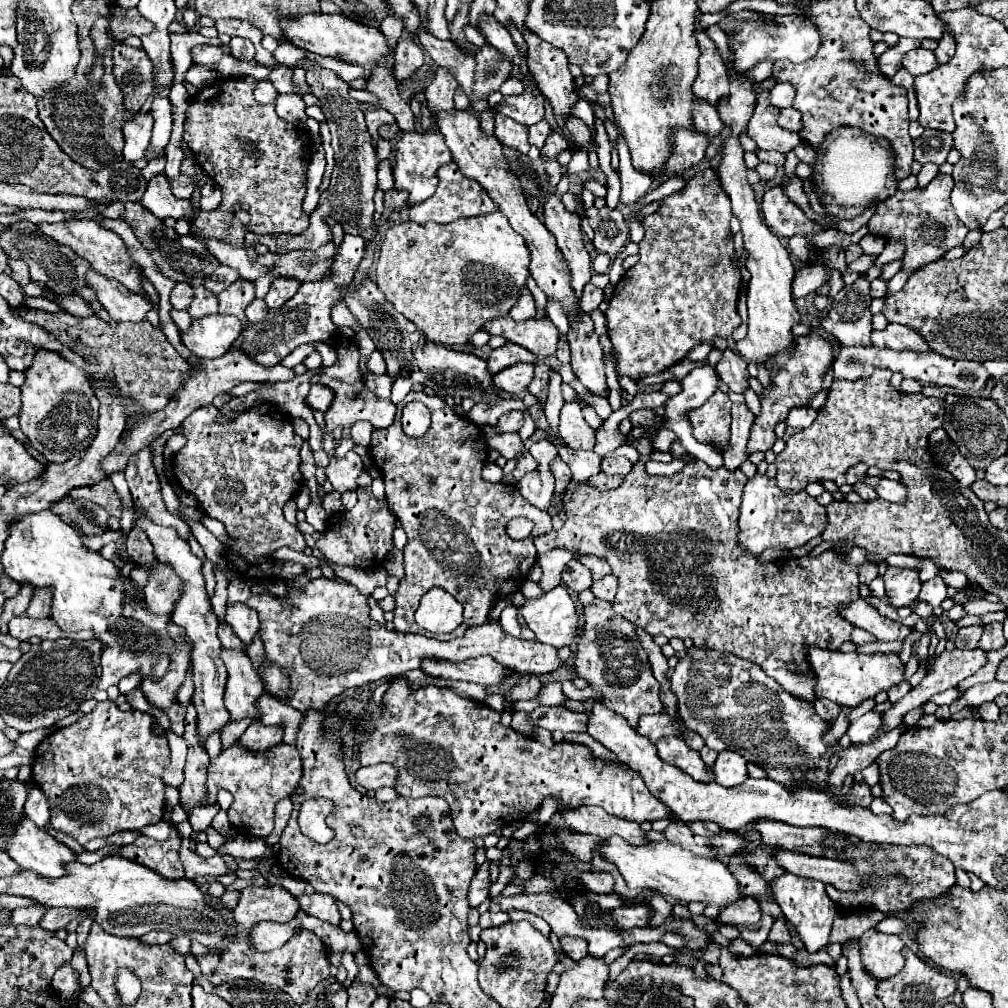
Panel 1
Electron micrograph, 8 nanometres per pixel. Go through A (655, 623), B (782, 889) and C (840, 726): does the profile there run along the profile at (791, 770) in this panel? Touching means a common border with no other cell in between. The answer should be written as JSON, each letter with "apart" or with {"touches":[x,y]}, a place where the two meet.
{"A":{"touches":[759,666]},"B":"apart","C":{"touches":[822,736]}}

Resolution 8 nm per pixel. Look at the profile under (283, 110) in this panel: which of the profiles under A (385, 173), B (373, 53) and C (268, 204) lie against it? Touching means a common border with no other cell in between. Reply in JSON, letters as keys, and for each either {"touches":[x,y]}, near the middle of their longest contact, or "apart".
{"A":"apart","B":"apart","C":{"touches":[286,120]}}

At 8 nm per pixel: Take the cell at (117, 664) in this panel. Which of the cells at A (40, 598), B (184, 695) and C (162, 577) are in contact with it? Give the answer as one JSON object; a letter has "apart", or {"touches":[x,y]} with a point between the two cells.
{"A":{"touches":[51,596]},"B":"apart","C":{"touches":[154,612]}}

